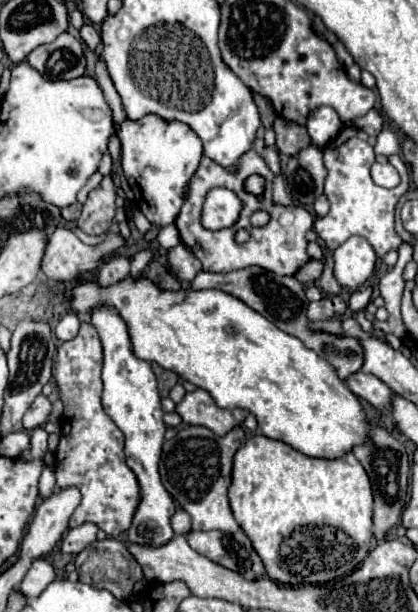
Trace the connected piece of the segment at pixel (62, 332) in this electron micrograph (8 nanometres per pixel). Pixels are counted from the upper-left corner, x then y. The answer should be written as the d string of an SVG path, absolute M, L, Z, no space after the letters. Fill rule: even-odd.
M68 313L60 319L60 323L56 325L56 337L62 339L62 341L68 341L68 339L74 339L78 335L78 329L80 329L80 319L74 315L74 313Z

